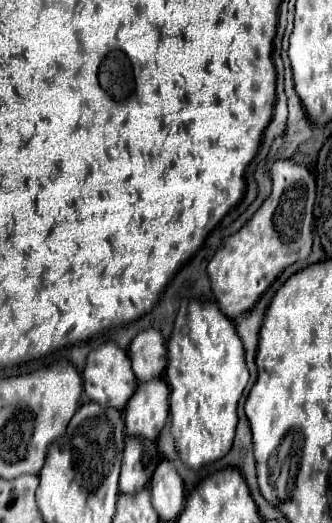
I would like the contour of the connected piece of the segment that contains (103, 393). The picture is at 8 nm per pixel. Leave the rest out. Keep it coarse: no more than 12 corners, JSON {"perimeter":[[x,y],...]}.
{"perimeter":[[114,342],[88,354],[84,388],[122,410],[136,390],[128,354]]}

